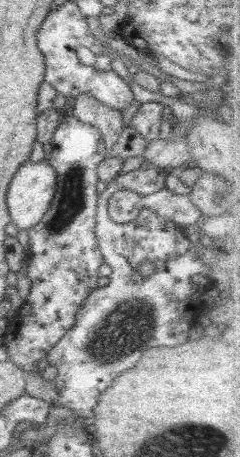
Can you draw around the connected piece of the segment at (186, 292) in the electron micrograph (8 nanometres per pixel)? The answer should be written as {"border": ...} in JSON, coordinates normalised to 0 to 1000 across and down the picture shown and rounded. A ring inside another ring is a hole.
{"border":[[[575,368],[479,385],[479,392],[450,398],[442,414],[408,425],[396,505],[413,549],[433,573],[467,589],[454,602],[458,615],[433,630],[404,628],[363,646],[354,661],[338,665],[338,676],[313,687],[304,716],[246,742],[188,781],[183,792],[238,807],[225,842],[246,860],[246,884],[313,899],[358,926],[388,915],[388,891],[404,886],[413,864],[463,847],[471,829],[496,816],[563,803],[579,781],[621,759],[663,759],[663,755],[729,759],[771,751],[788,742],[788,729],[825,729],[796,720],[796,711],[821,711],[821,700],[842,691],[842,678],[883,656],[900,656],[900,630],[875,604],[883,591],[867,560],[833,556],[821,547],[788,503],[729,486],[658,475],[629,460],[588,460],[588,466],[538,488],[479,488],[454,475],[446,446],[471,420],[546,416],[596,427],[646,422],[683,411],[696,385],[692,372]],[[596,571],[621,571],[646,584],[642,595],[613,606],[596,606],[579,595]]]}

